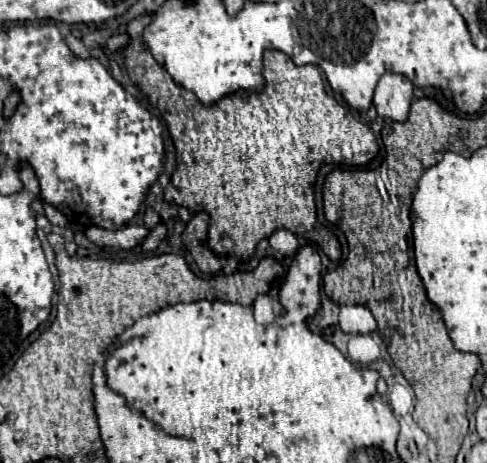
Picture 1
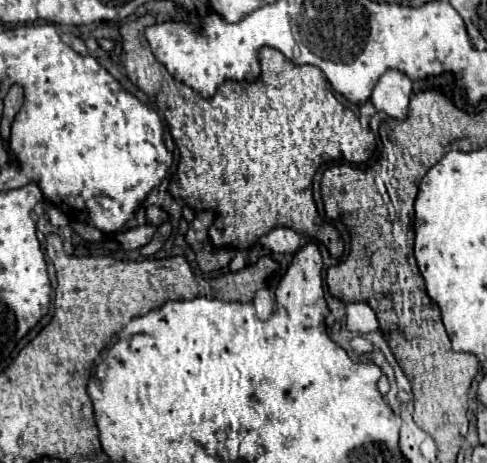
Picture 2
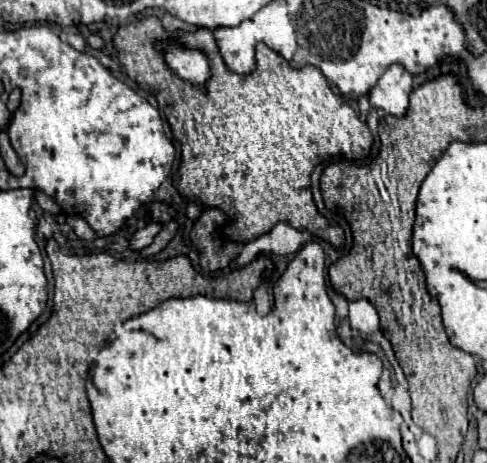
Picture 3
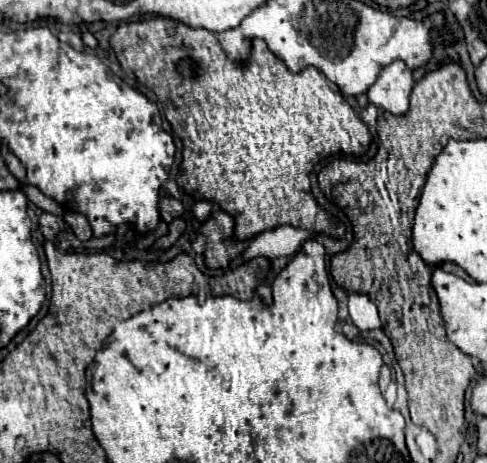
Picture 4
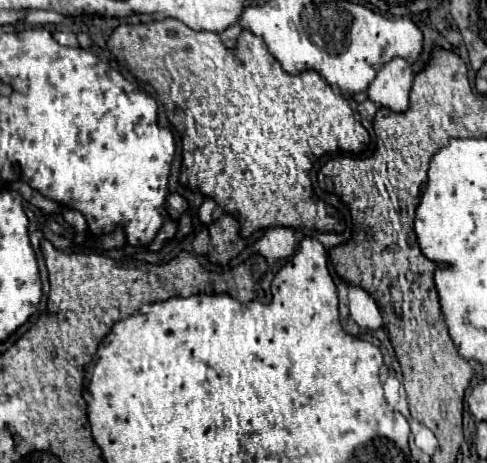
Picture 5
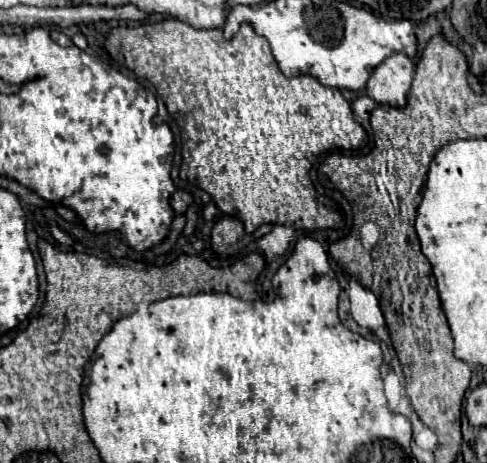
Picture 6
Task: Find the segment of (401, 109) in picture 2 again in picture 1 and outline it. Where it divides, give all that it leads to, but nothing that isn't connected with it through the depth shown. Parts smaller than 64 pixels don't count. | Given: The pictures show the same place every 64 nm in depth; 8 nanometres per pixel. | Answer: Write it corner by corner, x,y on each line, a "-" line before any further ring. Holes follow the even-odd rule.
386,72
374,92
374,106
378,116
388,116
396,122
404,122
410,112
410,104
414,98
412,82
394,72

